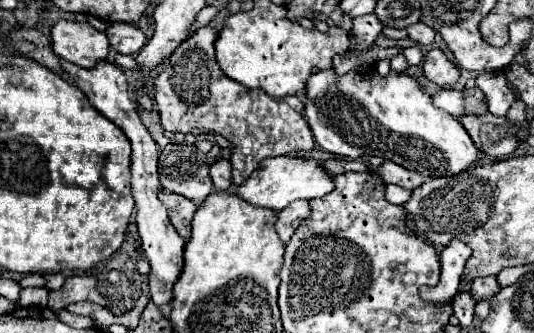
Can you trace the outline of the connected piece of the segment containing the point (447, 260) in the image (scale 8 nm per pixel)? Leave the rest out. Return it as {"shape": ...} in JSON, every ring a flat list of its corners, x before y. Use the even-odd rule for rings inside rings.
{"shape":[[452,240,450,244,444,246,440,254,440,264,442,264,442,274,440,274,440,284,434,288,424,288,422,298,426,302,446,302,456,296,460,278,464,274,466,260,472,256,472,248,468,248,462,240]]}

